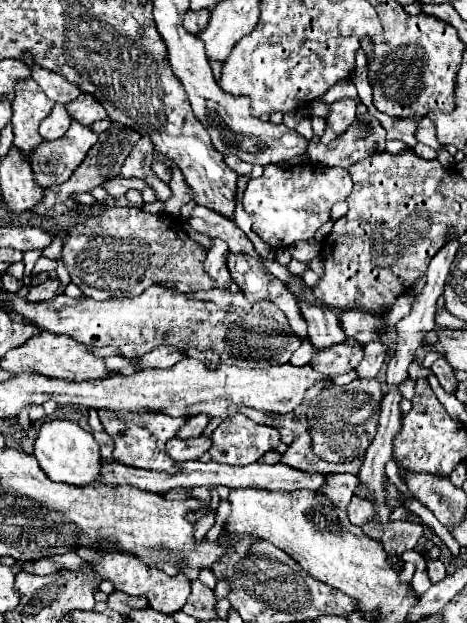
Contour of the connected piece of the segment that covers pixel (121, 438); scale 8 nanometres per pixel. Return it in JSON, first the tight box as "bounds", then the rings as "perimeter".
{"bounds":[98,408,187,475],"perimeter":[[[107,408],[98,409],[98,416],[103,423],[103,429],[113,437],[115,449],[113,459],[121,465],[139,467],[139,469],[151,469],[151,471],[163,471],[169,475],[179,473],[179,463],[173,461],[165,453],[165,443],[177,435],[181,425],[185,425],[187,417],[169,417],[169,415],[117,415],[115,411]]]}

